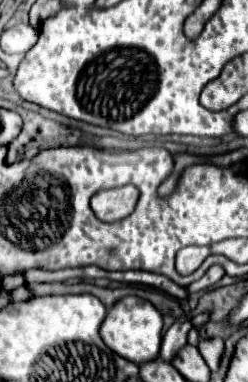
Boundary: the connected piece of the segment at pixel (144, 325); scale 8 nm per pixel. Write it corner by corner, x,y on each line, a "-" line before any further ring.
124,297
120,299
106,315
102,327
100,327
100,335
104,339
104,343
116,351
118,355
122,355
124,359
130,359
132,363
148,363
154,361
160,353
160,343
162,343
162,315
160,311
146,299
140,297

